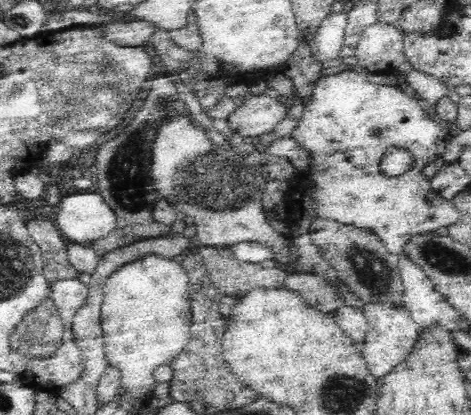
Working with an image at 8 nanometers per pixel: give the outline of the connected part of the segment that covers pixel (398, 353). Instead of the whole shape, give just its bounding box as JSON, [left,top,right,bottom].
[361,300,420,379]

